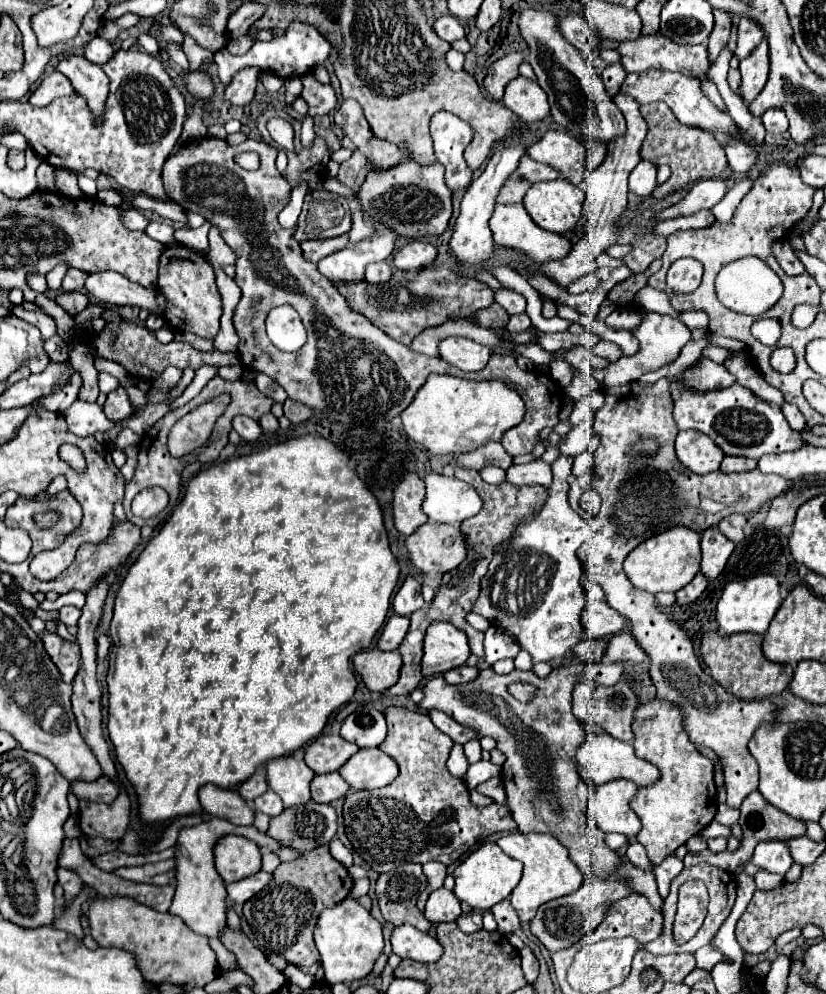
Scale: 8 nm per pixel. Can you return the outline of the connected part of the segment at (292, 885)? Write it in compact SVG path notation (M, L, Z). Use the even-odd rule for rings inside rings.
M327 845L305 853L303 859L281 863L273 875L275 881L271 881L271 885L263 889L259 897L253 897L243 905L245 919L265 955L275 953L291 965L311 967L319 961L319 951L313 941L317 917L323 909L337 905L349 895L353 889L353 879L347 869L331 857Z

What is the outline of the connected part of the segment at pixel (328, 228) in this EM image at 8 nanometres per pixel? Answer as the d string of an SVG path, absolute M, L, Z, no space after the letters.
M325 189L309 191L305 195L303 211L299 215L295 231L295 239L299 243L307 239L339 237L343 233L349 233L349 229L351 229L351 211L345 197L329 193Z

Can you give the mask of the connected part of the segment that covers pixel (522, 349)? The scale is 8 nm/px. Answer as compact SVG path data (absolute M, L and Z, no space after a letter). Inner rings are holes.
M519 345L517 351L519 351L523 357L531 359L533 363L543 363L543 365L547 365L547 363L551 361L551 353L547 353L547 351L541 349L539 345Z

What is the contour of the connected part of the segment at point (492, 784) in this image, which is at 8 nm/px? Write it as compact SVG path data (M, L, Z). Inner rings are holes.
M489 779L481 785L475 787L479 793L495 799L499 805L505 805L505 789L503 789L503 781L501 779Z

